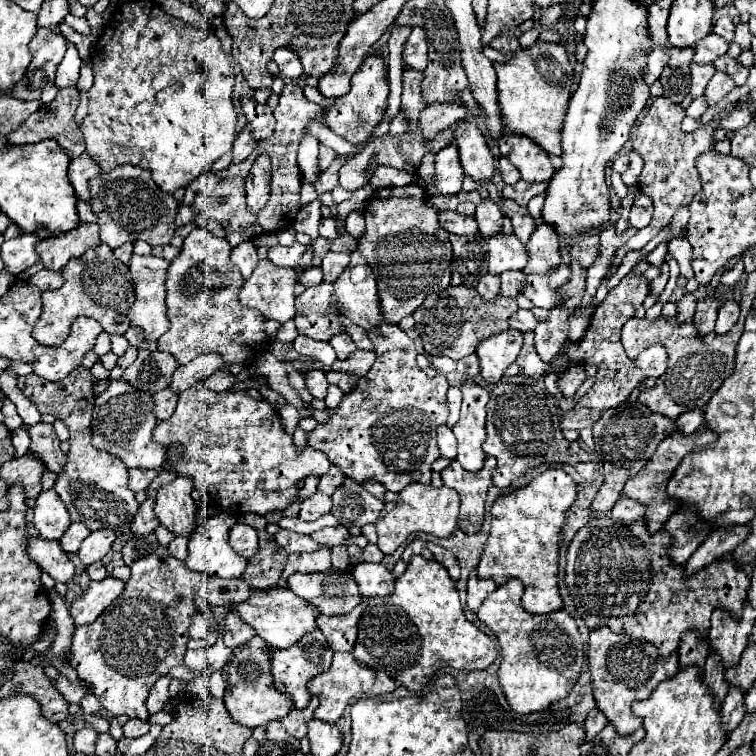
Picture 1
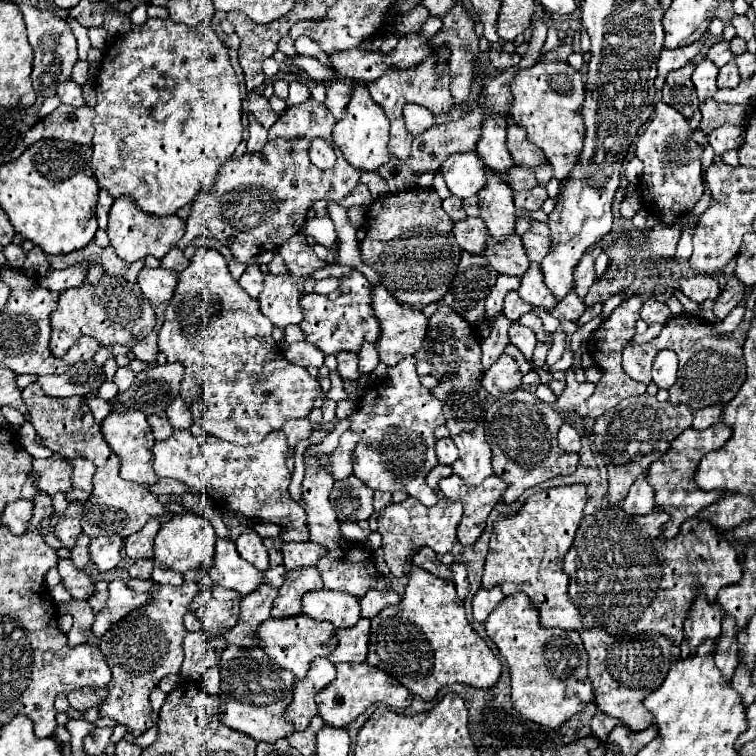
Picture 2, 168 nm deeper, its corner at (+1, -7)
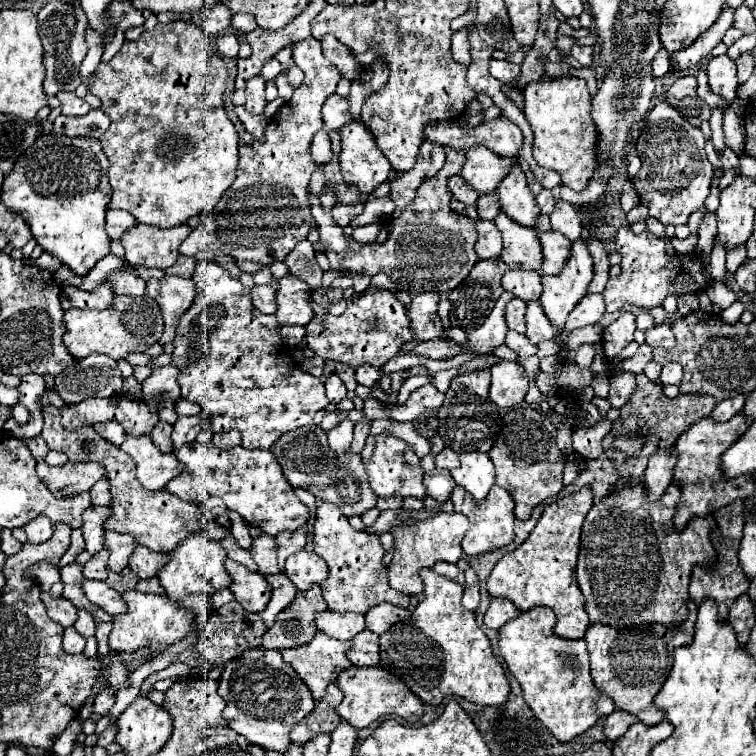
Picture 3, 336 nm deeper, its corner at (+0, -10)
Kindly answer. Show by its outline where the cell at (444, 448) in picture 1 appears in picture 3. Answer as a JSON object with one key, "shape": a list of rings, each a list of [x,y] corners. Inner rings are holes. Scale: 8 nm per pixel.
{"shape":[[[443,448],[443,450],[435,456],[435,466],[437,466],[437,468],[453,470],[453,468],[459,468],[459,458],[457,458],[457,454],[455,454],[451,448]]]}

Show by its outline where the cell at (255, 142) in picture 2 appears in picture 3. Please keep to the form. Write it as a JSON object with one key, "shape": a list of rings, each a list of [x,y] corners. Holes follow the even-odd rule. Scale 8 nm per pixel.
{"shape":[[[235,106],[235,114],[237,114],[237,118],[243,122],[245,130],[253,134],[255,140],[261,140],[261,138],[263,138],[265,126],[267,126],[267,122],[269,122],[267,116],[251,116],[243,106]]]}

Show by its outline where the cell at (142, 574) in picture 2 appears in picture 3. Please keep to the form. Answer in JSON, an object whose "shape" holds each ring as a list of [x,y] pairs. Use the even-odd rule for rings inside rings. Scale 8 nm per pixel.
{"shape":[[[149,578],[149,580],[139,580],[137,590],[143,594],[163,594],[163,586],[159,584],[159,578]]]}

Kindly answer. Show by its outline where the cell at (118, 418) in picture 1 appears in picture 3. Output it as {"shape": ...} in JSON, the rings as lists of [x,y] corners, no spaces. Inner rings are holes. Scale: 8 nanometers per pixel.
{"shape":[[[127,436],[121,444],[137,464],[137,480],[145,490],[163,490],[169,480],[177,478],[183,472],[183,464],[175,460],[175,454],[163,454],[149,436],[131,438]]]}

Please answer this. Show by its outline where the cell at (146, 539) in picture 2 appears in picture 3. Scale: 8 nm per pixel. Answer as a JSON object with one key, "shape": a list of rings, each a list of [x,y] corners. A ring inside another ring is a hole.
{"shape":[[[137,546],[135,552],[131,554],[131,564],[129,568],[139,576],[139,578],[151,578],[157,576],[159,568],[167,564],[167,554],[159,554],[159,552],[151,552],[149,548]]]}

